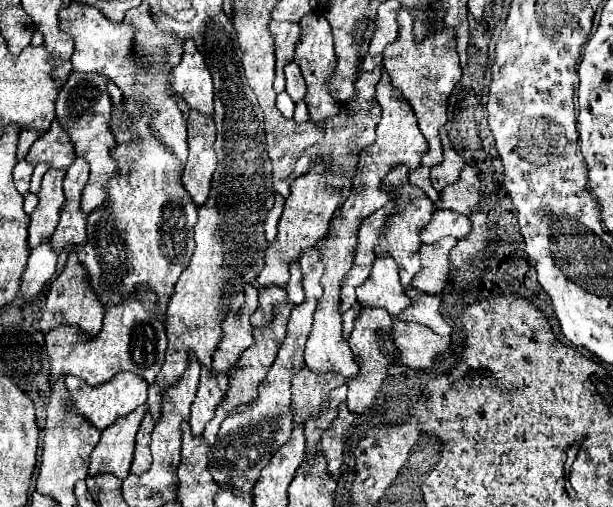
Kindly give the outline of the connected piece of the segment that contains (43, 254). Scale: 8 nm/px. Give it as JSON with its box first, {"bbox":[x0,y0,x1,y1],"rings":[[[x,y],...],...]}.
{"bbox":[20,242,58,300],"rings":[[[44,242],[30,252],[30,258],[20,282],[20,294],[24,300],[34,300],[42,292],[46,282],[56,272],[56,260],[58,260],[58,254],[52,250],[50,242]]]}

